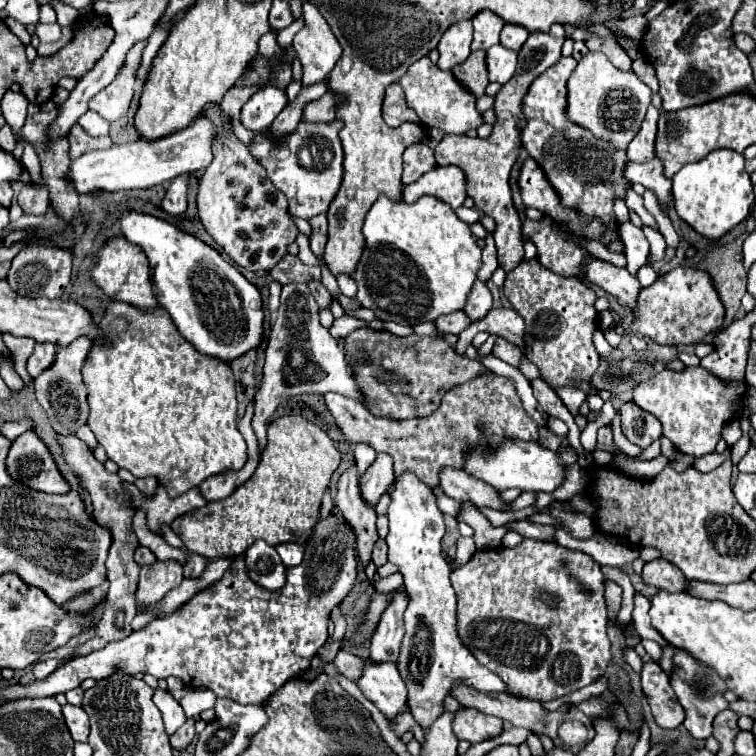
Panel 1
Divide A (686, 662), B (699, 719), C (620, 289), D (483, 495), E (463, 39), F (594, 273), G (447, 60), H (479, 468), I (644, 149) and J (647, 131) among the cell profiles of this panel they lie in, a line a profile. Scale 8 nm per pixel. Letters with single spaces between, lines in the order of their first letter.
A B
C F
D
E G
H
I J

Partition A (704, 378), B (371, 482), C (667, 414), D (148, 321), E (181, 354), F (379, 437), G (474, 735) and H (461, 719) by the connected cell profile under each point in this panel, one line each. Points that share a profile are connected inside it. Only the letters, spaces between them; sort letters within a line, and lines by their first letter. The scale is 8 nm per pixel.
A C
B
D E
F
G H

